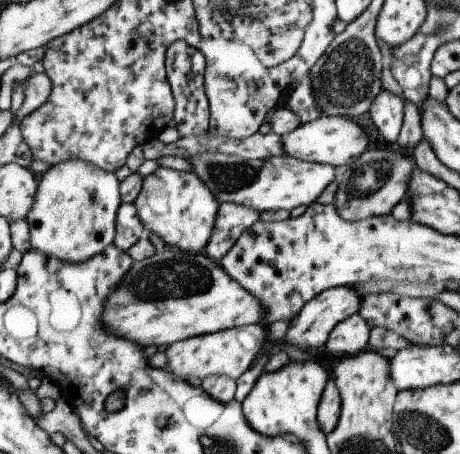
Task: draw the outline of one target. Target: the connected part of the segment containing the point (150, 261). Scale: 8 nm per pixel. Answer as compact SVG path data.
M167 247L165 252L133 262L132 268L106 297L100 322L109 335L129 340L144 350L149 346L169 347L181 340L244 325L265 324L265 318L260 303L231 279L219 264L202 253L185 253Z

